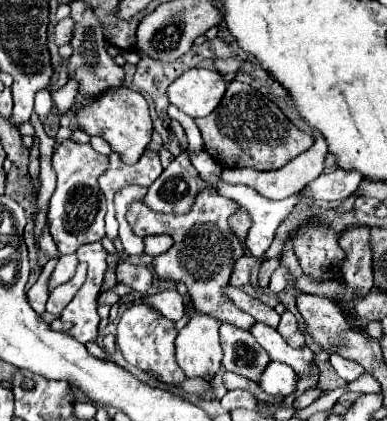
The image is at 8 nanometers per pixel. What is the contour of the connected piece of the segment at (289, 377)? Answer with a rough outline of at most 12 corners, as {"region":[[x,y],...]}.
{"region":[[271,361],[259,379],[269,395],[295,391],[295,371]]}

